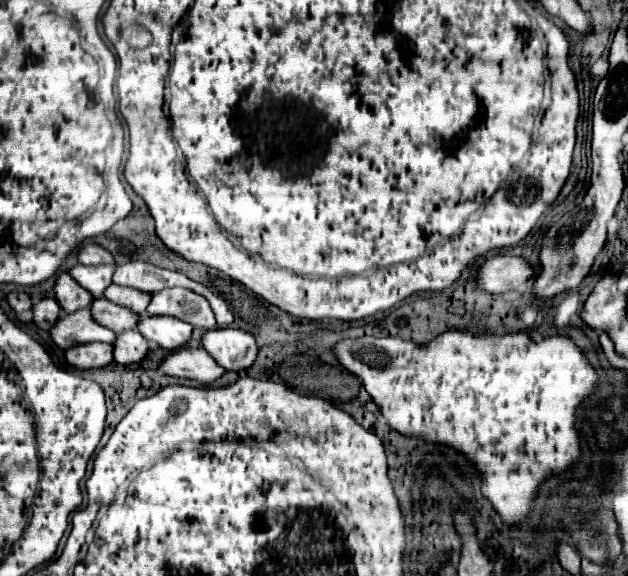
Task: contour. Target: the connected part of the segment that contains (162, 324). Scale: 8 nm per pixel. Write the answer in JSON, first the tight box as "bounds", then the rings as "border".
{"bounds":[137,316,193,350],"border":[[[141,316],[137,330],[141,332],[141,336],[157,342],[165,350],[175,350],[191,338],[193,326],[173,316]]]}

